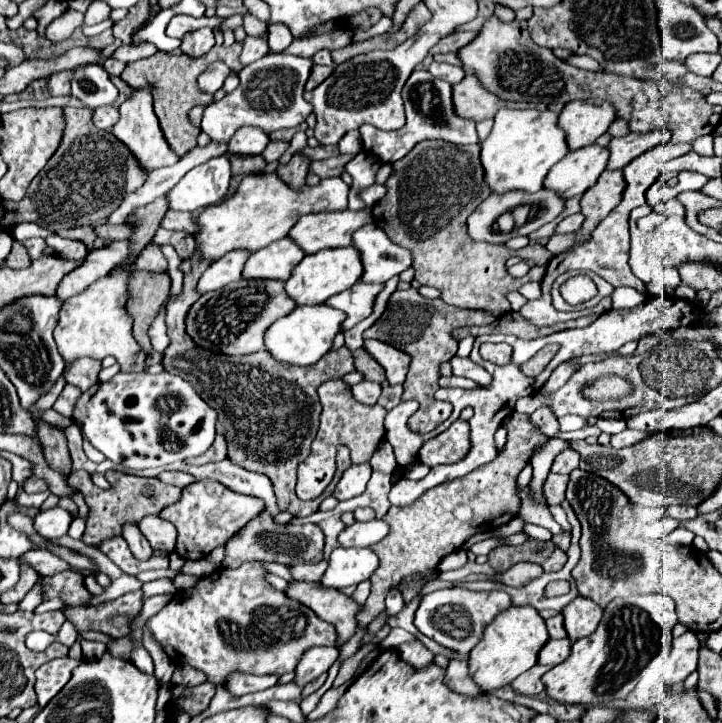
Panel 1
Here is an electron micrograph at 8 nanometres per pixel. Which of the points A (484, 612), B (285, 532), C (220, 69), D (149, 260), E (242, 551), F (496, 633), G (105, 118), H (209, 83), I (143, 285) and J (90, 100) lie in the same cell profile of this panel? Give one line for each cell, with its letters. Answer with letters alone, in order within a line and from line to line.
A
B E
C H
D
F
G
I
J

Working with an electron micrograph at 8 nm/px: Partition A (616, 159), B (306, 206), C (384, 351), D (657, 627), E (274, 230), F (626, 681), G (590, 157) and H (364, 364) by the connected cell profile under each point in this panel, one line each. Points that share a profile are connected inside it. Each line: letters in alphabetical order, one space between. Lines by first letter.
A
B E
C
D F
G
H

